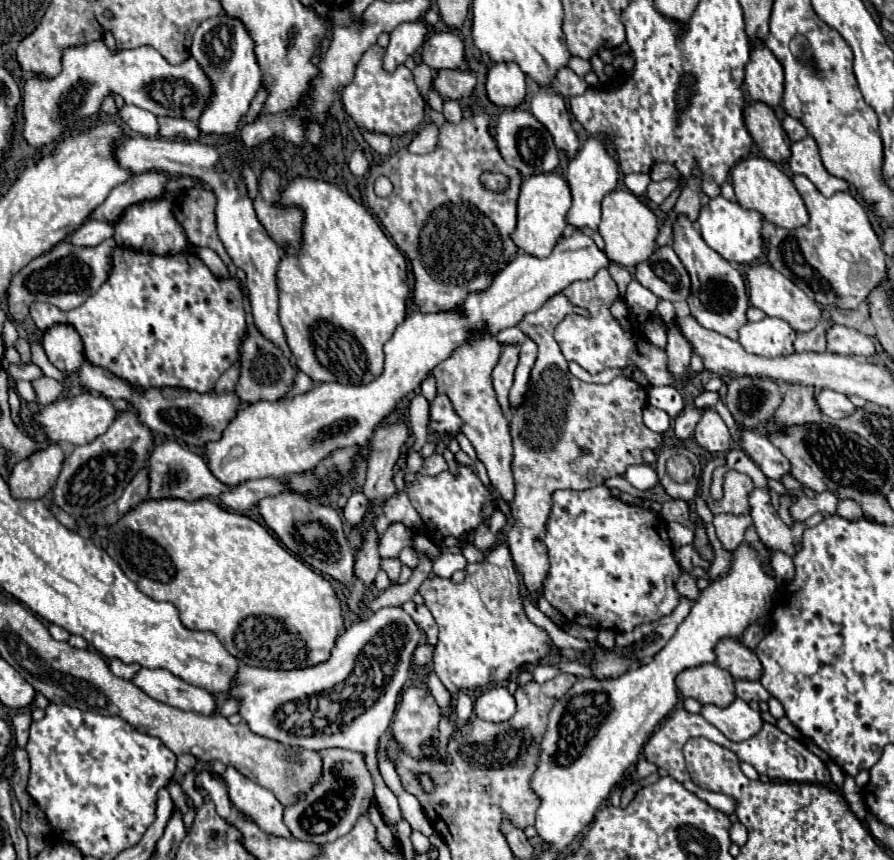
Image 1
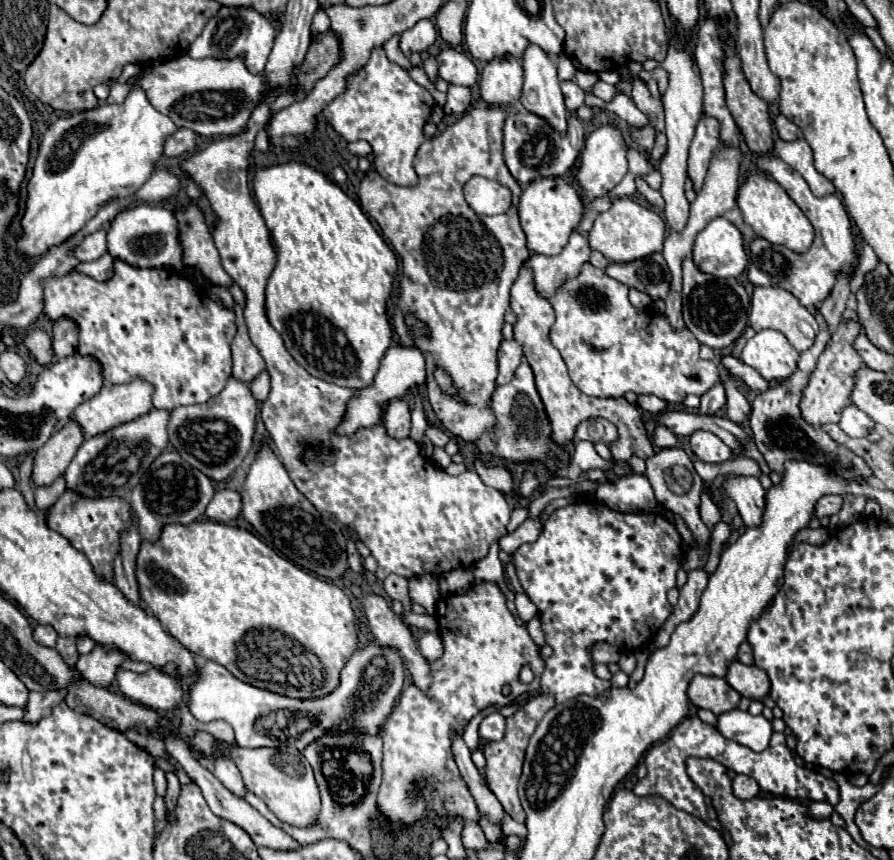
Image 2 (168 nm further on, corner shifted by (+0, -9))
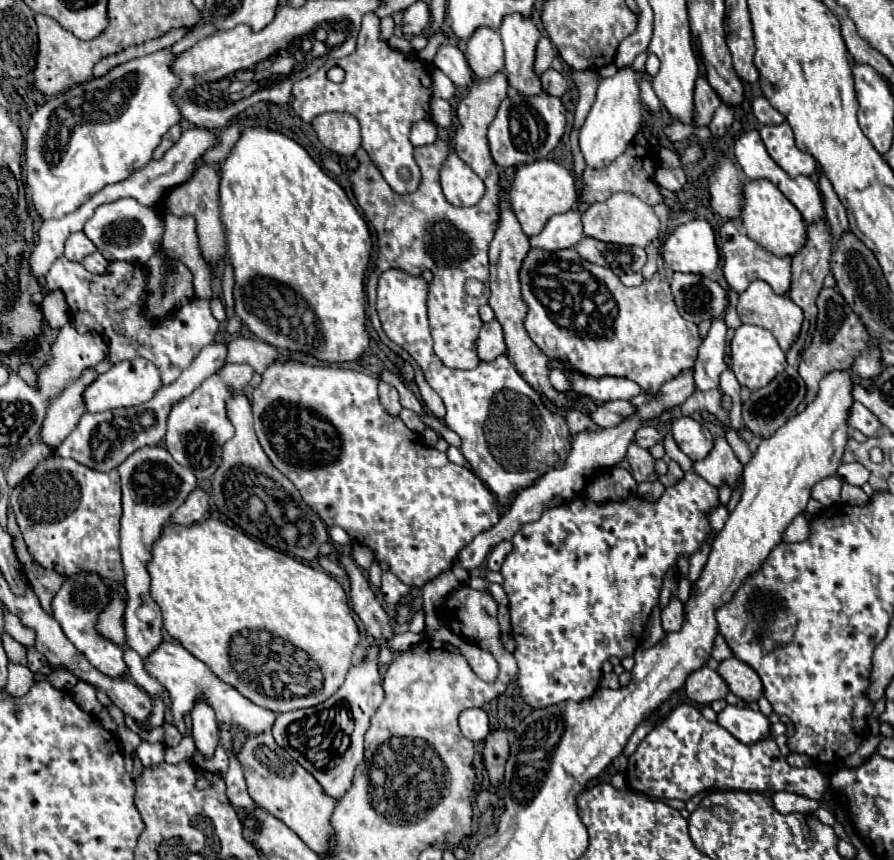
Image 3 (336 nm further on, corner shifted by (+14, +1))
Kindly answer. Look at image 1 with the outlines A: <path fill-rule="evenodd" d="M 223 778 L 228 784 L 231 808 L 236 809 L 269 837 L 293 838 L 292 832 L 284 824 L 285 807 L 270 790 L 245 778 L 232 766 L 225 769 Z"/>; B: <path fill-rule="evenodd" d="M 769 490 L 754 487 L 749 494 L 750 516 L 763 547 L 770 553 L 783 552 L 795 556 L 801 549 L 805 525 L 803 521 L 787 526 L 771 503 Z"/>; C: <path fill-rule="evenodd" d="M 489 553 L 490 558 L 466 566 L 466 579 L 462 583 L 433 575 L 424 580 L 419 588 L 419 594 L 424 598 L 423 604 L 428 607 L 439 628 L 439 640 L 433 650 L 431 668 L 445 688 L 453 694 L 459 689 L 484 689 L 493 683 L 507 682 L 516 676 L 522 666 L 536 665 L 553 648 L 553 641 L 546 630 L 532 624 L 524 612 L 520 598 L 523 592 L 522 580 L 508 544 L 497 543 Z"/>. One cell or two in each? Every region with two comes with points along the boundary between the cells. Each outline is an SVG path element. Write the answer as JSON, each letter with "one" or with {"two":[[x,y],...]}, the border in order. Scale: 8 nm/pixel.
{"A":"one","B":"one","C":"one"}

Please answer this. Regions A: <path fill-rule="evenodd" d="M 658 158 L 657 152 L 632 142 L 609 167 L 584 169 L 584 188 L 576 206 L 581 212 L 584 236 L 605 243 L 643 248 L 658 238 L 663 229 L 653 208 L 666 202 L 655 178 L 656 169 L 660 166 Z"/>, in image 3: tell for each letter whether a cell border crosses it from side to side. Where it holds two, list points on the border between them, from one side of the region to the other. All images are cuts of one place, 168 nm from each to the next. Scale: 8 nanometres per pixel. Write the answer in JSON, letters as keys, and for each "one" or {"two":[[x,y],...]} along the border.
{"A":{"two":[[653,207],[632,192],[618,191],[604,200],[592,202],[581,212]]}}

